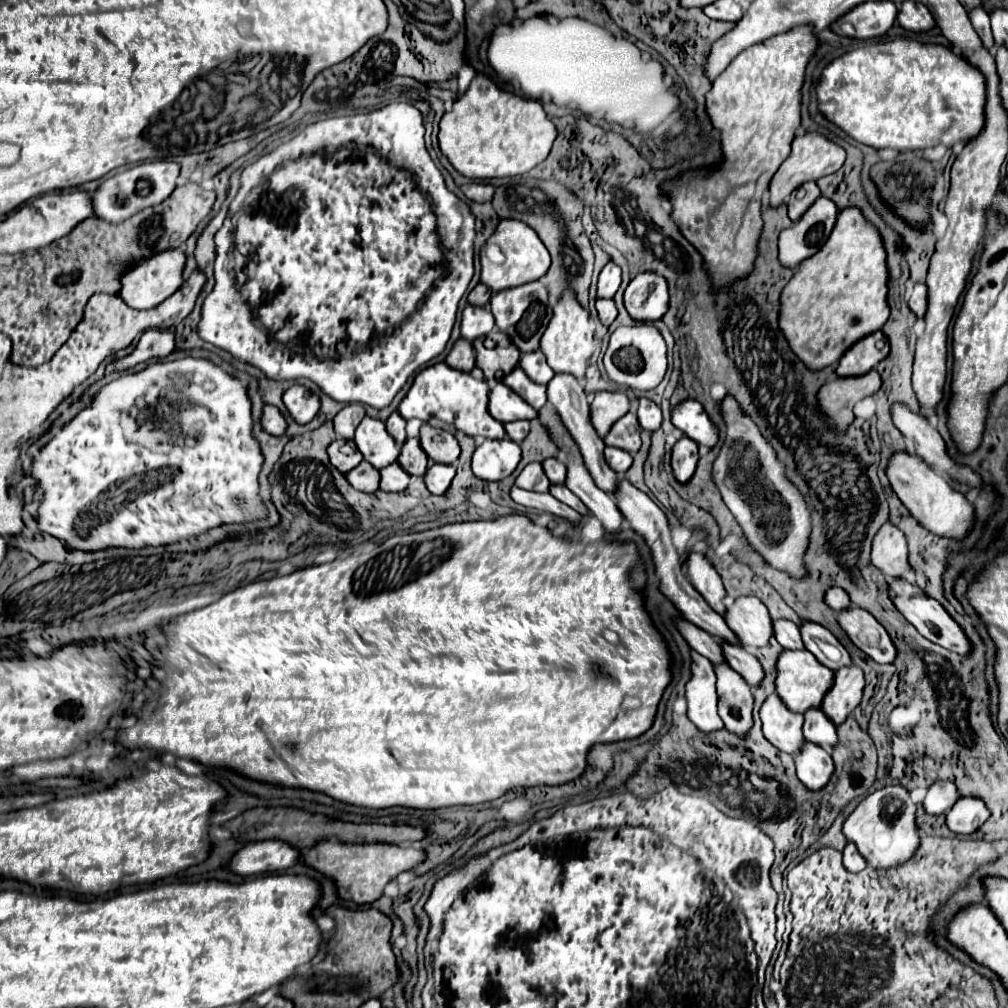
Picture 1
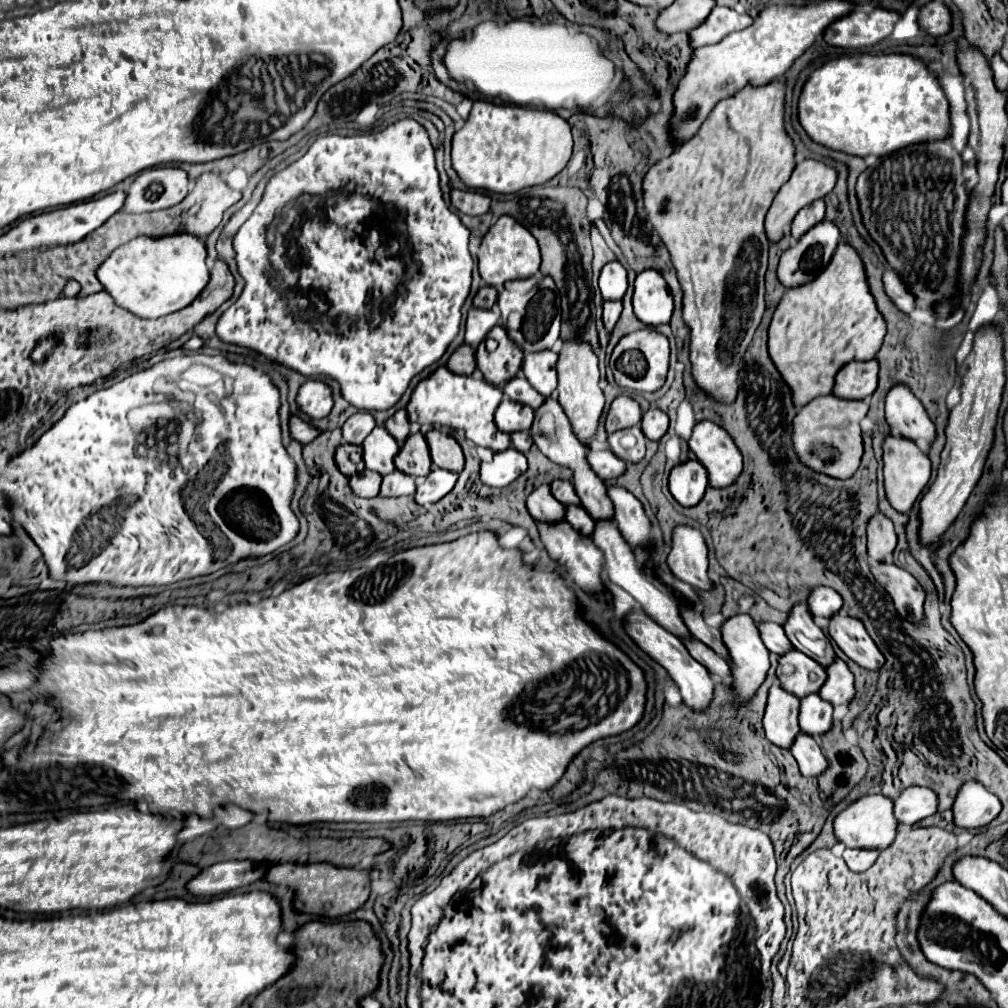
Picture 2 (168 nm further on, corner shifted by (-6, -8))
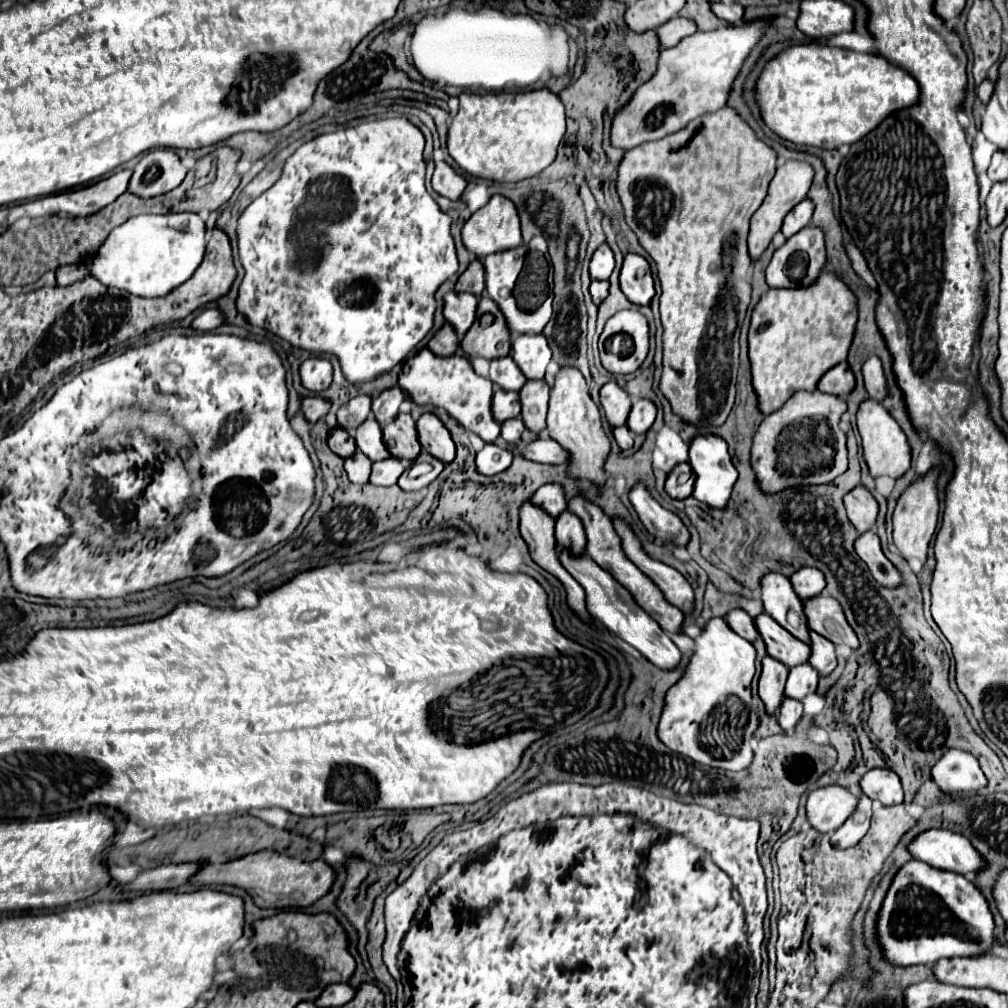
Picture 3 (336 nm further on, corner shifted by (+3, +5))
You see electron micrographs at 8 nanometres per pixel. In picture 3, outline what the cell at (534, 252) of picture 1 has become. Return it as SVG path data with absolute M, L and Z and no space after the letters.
M495 194L483 208L479 208L465 222L461 234L463 234L465 248L471 250L477 258L485 258L487 254L495 254L495 252L503 252L513 246L519 246L521 244L521 228L519 228L519 214L517 214L515 204L509 198Z

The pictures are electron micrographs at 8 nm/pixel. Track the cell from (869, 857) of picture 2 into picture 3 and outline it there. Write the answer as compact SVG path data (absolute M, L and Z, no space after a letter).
M859 794L859 802L853 814L831 834L831 844L839 848L855 846L869 830L871 820L871 800L865 794Z

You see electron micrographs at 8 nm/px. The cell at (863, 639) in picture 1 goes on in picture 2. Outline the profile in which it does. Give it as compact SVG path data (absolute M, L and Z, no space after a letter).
M836 613L830 619L830 637L838 643L838 647L852 659L856 661L860 667L870 669L870 671L878 671L884 665L884 655L878 649L878 645L874 643L874 639L868 635L866 627L862 621L850 617L850 615L842 615Z

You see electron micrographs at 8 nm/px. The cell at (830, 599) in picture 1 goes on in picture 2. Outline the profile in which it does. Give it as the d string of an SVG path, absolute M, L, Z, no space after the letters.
M816 587L816 591L808 599L808 609L816 617L826 617L830 619L842 609L842 599L836 591L828 587Z

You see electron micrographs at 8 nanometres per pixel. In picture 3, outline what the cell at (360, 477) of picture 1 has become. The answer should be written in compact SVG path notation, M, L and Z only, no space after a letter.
M355 452L353 456L345 458L345 470L347 470L351 482L367 484L369 482L369 474L371 474L371 460L365 454Z

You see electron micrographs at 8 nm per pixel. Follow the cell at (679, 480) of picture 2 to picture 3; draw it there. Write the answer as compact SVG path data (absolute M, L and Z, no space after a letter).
M683 462L683 464L677 464L673 468L673 472L669 474L669 478L665 482L665 490L671 498L685 500L693 494L693 484L695 484L695 474L693 474L691 466L687 466L687 462Z

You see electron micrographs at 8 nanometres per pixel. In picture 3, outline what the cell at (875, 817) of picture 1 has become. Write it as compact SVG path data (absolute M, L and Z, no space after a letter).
M823 786L807 796L807 822L819 832L835 832L837 826L855 810L857 796L847 792L843 786Z

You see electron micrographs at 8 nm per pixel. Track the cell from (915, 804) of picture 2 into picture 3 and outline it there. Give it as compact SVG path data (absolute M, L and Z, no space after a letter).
M875 768L863 774L859 782L863 794L867 794L871 800L879 800L883 806L891 804L903 804L903 788L895 772Z

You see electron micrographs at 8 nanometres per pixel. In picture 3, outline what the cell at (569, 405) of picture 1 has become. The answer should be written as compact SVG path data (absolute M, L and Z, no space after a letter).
M615 520L613 524L615 524L617 534L623 540L623 552L627 554L627 558L631 558L631 562L635 562L639 566L639 570L643 570L659 586L659 590L663 590L665 598L673 606L679 606L679 610L689 614L693 610L693 590L687 584L687 580L675 568L649 558L643 552L641 542L637 540L637 536L633 534L633 530L629 528L627 522Z

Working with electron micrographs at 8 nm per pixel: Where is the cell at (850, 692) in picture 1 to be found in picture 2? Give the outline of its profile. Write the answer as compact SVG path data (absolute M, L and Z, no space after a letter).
M836 659L828 669L828 679L820 689L820 697L832 705L848 705L856 697L854 675L842 659Z

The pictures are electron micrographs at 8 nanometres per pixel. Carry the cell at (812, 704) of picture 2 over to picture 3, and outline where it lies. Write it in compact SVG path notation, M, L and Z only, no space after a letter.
M799 664L789 670L789 678L785 684L785 696L803 700L809 692L817 690L819 674L811 664Z

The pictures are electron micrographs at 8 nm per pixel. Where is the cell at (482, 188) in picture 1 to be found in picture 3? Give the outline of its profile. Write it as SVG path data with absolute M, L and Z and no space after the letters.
M441 160L441 162L435 164L431 184L433 184L433 190L437 194L441 194L441 196L445 196L449 200L459 200L465 186L467 186L467 180L461 174L457 174L447 162Z

